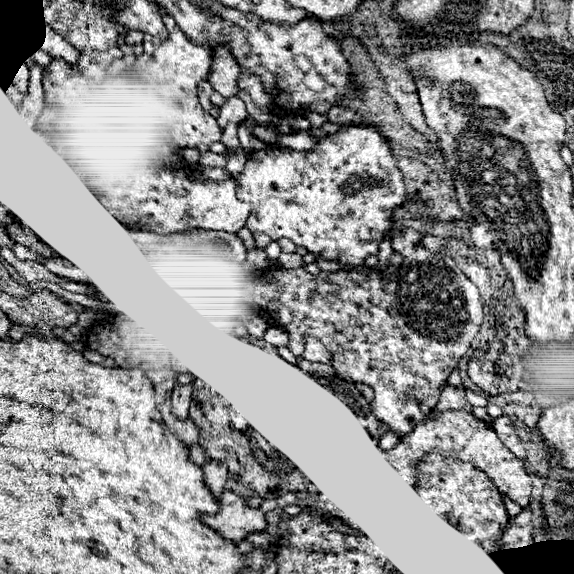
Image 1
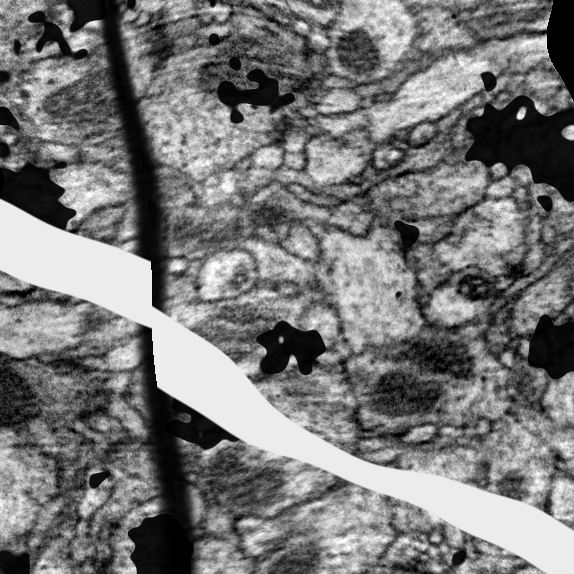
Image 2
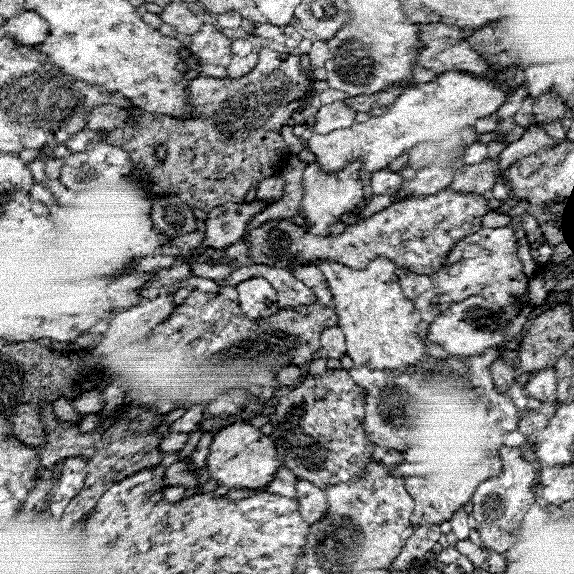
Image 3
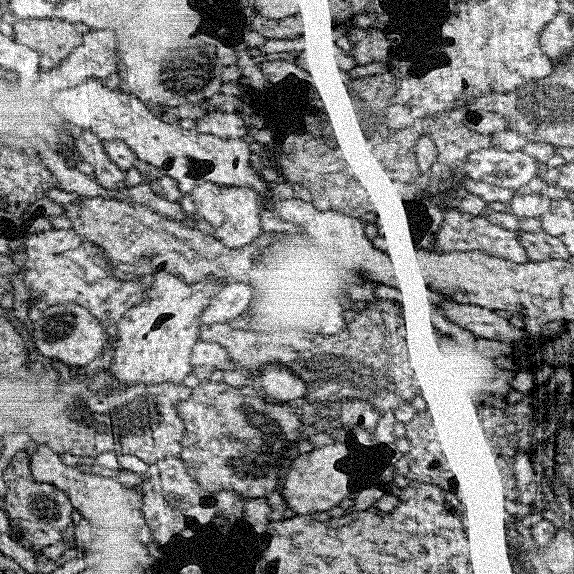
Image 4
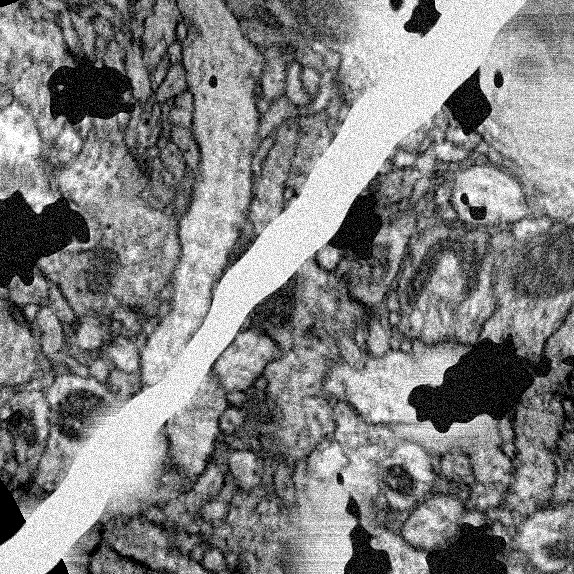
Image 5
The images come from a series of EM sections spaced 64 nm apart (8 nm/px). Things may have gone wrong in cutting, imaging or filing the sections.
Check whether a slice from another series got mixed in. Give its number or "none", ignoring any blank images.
1

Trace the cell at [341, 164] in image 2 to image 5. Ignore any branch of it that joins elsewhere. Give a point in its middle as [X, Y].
[239, 364]

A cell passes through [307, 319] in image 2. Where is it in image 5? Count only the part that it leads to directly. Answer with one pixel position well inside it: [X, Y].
[378, 343]

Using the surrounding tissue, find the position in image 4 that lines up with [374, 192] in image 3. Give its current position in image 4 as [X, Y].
[177, 197]

